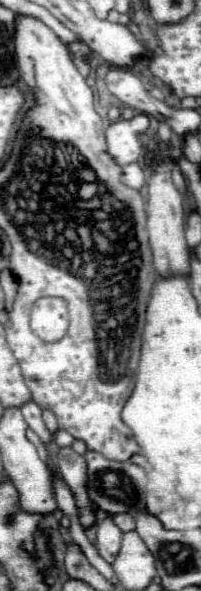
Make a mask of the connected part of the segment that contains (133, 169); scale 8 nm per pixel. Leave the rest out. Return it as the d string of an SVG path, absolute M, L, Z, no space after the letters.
M130 163L124 167L124 175L122 175L122 181L128 185L128 187L134 187L134 189L142 189L144 187L144 169L140 163Z

